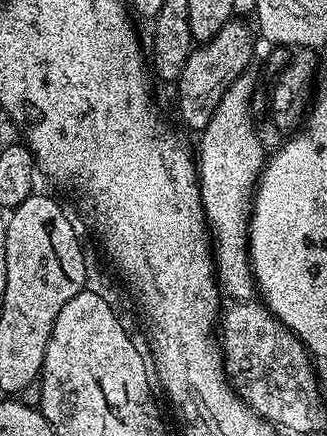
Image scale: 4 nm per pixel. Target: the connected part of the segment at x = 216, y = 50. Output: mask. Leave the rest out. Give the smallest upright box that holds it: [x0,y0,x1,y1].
[175,18,254,134]

